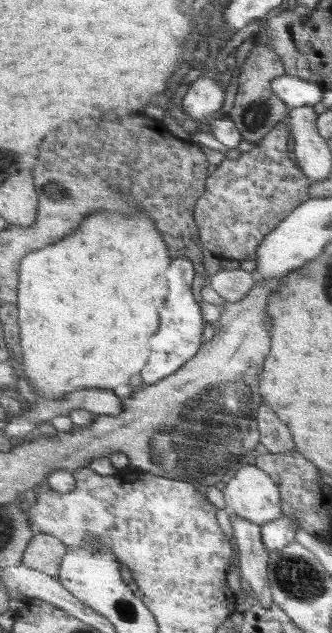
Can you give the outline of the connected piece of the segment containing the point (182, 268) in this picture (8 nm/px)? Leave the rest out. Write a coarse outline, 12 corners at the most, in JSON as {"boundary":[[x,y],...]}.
{"boundary":[[190,258],[167,273],[161,324],[140,371],[145,384],[174,374],[202,346]]}

